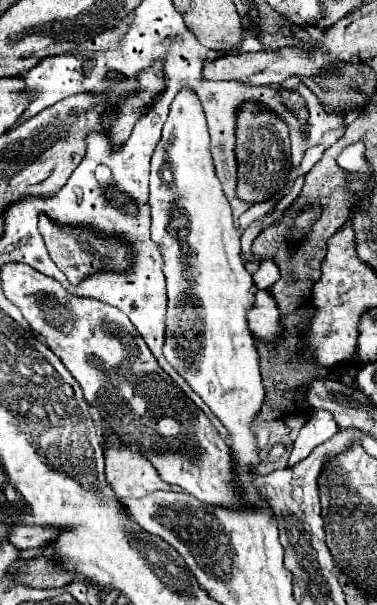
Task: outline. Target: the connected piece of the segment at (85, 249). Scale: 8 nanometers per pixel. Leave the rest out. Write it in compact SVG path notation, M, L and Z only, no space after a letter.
M45 213L39 215L39 233L43 235L45 247L53 259L53 263L65 273L65 277L69 279L71 285L79 285L93 273L101 273L105 269L113 271L113 273L117 273L117 271L129 273L129 269L133 267L131 245L129 243L125 245L123 239L119 241L117 235L99 235L91 227L83 227L83 225L57 225Z

